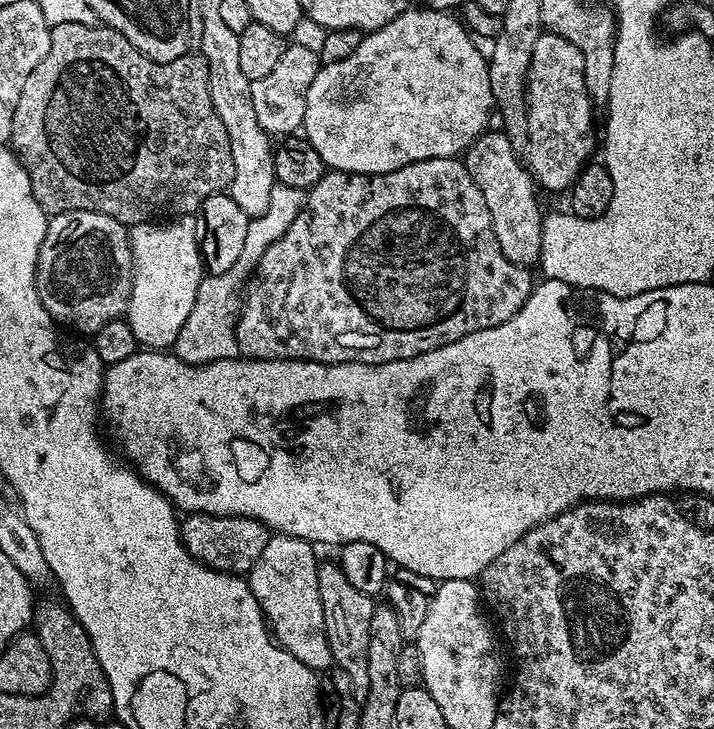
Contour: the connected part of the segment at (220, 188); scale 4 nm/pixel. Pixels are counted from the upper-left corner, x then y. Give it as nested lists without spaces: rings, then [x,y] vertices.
[[[62,22],[61,25],[52,26],[51,30],[50,50],[46,50],[46,58],[42,58],[42,62],[34,66],[34,74],[30,74],[30,78],[26,78],[26,86],[22,86],[22,98],[18,98],[18,106],[14,110],[10,137],[10,147],[19,158],[26,174],[30,174],[32,193],[44,212],[55,214],[70,210],[90,210],[106,214],[125,226],[147,224],[161,218],[191,216],[199,212],[206,198],[224,192],[231,185],[234,178],[234,158],[230,154],[230,138],[210,98],[210,74],[203,56],[189,54],[174,58],[174,62],[169,64],[160,64],[148,56],[143,56],[125,36],[118,34],[113,28]]]

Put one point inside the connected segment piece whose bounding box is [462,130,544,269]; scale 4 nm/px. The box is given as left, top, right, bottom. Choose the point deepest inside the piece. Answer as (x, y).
(509, 189)

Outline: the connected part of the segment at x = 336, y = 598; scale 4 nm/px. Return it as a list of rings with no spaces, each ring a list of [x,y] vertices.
[[[335,561],[320,564],[319,598],[322,600],[323,622],[327,630],[327,641],[335,667],[340,668],[348,676],[352,691],[358,696],[366,696],[369,692],[369,638],[370,621],[376,607],[373,597],[362,594],[355,589]]]

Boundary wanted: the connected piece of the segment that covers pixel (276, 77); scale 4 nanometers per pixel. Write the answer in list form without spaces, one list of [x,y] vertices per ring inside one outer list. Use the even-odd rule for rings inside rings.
[[[289,43],[282,58],[278,58],[274,65],[274,70],[270,70],[266,78],[251,81],[254,115],[258,118],[258,126],[262,126],[262,130],[267,132],[269,137],[283,138],[303,129],[306,90],[310,90],[310,82],[314,82],[321,66],[319,55],[314,50],[306,50],[303,46]]]

